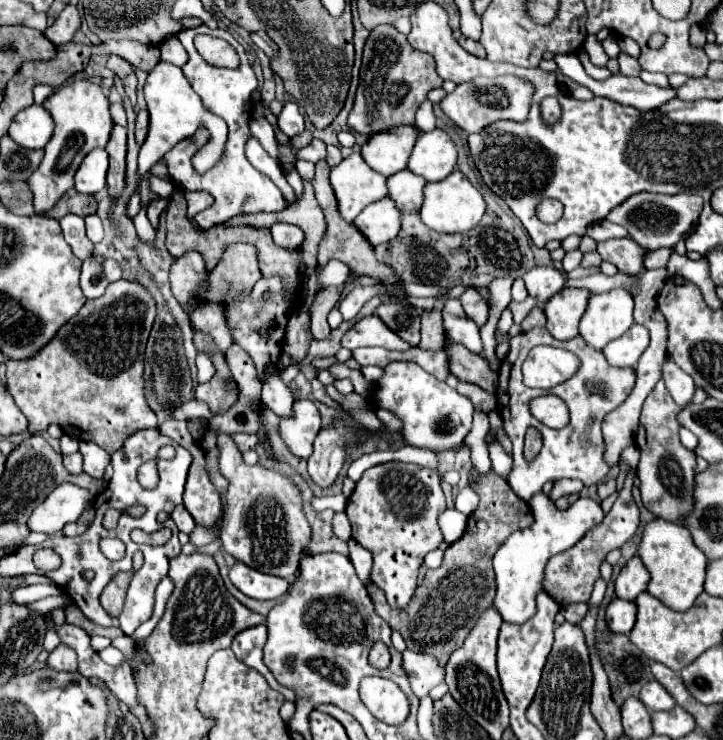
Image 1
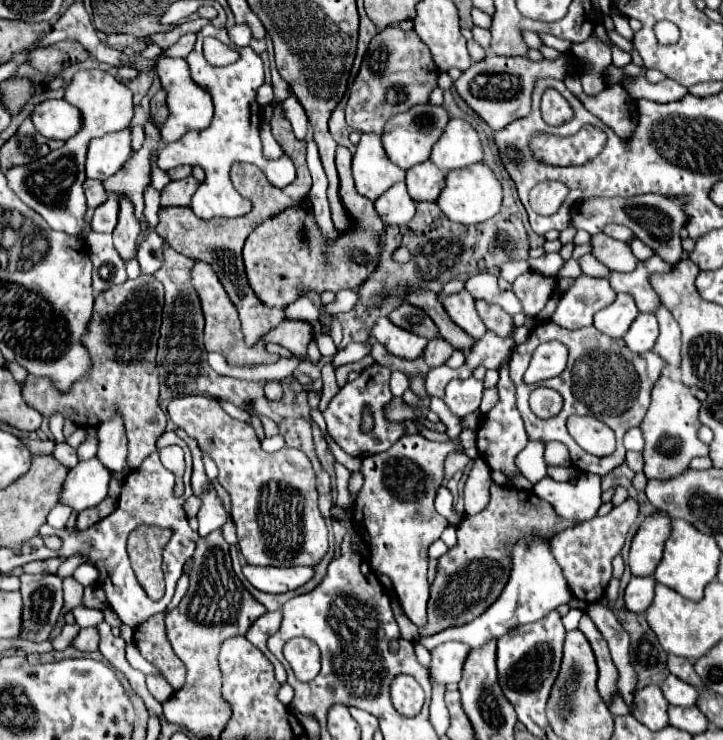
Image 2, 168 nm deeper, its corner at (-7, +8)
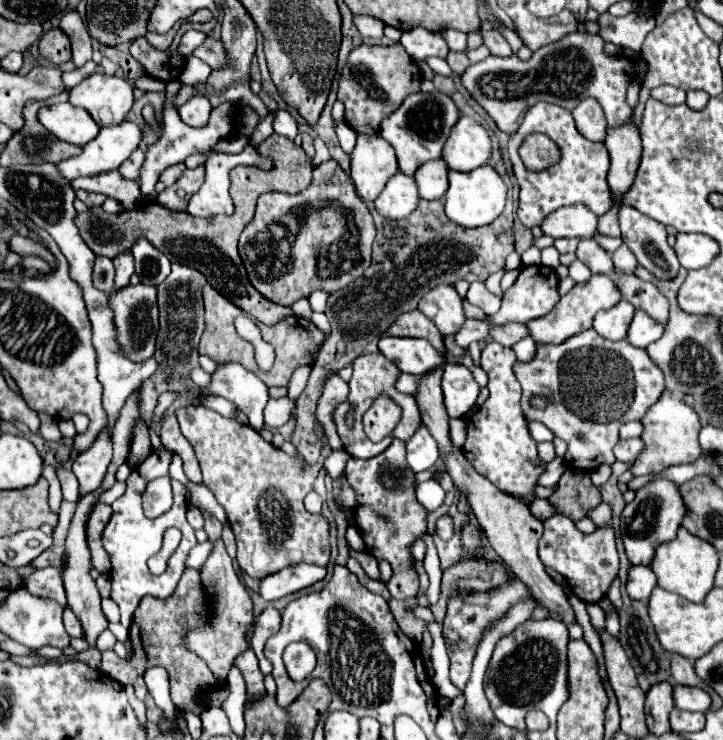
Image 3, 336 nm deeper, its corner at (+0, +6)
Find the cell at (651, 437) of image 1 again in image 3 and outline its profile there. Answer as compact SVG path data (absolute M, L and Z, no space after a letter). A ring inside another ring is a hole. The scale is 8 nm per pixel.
M668 390L660 396L660 400L642 418L642 424L644 424L644 430L641 439L644 440L646 448L630 466L632 476L656 474L668 466L688 464L688 462L696 462L700 458L702 448L698 444L698 432L700 432L698 414L690 406L686 406L682 400L674 400Z

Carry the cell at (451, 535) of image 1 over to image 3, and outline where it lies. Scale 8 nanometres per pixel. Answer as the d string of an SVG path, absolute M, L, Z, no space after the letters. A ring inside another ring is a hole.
M432 480L422 482L416 488L416 496L420 498L420 504L426 510L436 510L442 504L442 486L438 482L432 482Z

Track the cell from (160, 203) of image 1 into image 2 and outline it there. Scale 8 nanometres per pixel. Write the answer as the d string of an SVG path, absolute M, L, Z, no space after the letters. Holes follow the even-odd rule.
M193 176L177 182L169 182L161 192L161 206L189 206L193 192L197 190L197 180Z

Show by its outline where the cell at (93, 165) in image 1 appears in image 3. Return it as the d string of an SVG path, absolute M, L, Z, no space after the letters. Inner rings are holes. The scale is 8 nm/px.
M124 120L118 126L102 128L100 134L84 146L80 156L58 164L60 174L66 180L74 180L78 176L94 176L100 172L116 170L140 146L142 136L144 134L138 124L130 120Z

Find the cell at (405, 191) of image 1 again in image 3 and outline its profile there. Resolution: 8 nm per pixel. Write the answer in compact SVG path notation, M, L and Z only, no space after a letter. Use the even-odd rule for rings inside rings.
M442 158L430 160L422 164L414 178L418 184L418 192L424 200L442 200L444 192L448 190L448 166L444 164Z

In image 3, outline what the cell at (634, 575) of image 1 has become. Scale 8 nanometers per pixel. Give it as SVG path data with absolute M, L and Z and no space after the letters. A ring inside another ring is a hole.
M654 478L646 486L638 488L636 498L626 504L620 516L620 532L622 532L628 560L632 564L650 564L650 560L654 558L656 546L676 536L684 516L686 516L686 504L684 504L684 498L680 496L676 482L666 478Z

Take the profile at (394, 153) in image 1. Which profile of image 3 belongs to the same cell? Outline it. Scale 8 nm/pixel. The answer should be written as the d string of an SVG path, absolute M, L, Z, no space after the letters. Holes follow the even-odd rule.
M436 90L430 92L430 94L416 92L416 94L408 96L392 116L384 118L379 133L396 150L400 172L414 174L416 168L420 168L424 162L442 156L444 142L446 142L446 138L448 138L448 134L454 128L458 118L460 118L460 110L458 110L458 106L454 104L454 100L450 96L446 96L442 92L436 92ZM420 104L424 106L424 110L416 108ZM409 112L410 127L408 126Z

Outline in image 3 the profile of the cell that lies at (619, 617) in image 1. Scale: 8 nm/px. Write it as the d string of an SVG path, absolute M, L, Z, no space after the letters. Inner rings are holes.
M630 566L626 590L634 600L648 600L656 586L656 574L650 566Z

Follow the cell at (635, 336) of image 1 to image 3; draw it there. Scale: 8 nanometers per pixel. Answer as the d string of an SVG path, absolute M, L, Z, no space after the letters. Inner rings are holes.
M644 310L634 312L634 320L628 328L628 342L638 348L646 348L664 334L664 324L652 320Z

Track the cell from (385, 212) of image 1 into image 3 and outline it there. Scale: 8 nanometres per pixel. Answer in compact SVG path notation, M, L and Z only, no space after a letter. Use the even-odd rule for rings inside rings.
M398 172L388 180L382 194L376 198L376 210L390 220L400 220L410 216L412 210L416 210L416 204L420 202L420 194L416 188L414 176L406 176Z

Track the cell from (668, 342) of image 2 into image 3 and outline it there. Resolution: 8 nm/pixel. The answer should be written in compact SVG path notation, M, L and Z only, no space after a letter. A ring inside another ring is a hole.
M614 268L614 282L618 290L622 292L622 298L628 300L634 308L648 312L654 320L666 324L668 322L668 300L660 294L660 290L652 282L644 282L640 278L632 276L620 276Z

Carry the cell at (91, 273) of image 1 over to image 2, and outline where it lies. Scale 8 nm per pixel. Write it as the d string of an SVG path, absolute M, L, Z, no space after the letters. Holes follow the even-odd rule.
M91 232L87 236L87 254L93 262L93 290L99 294L115 284L123 284L127 280L125 262L115 254L115 246L111 242L111 234Z

